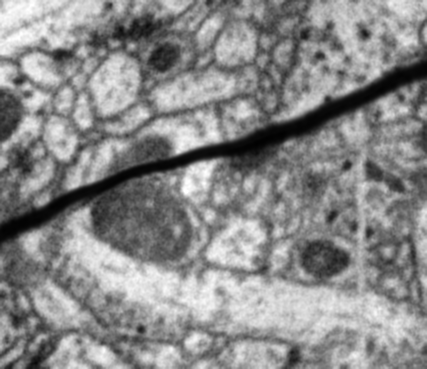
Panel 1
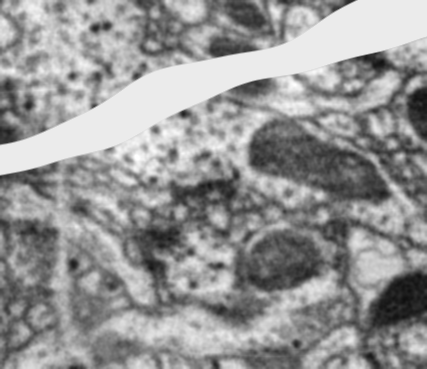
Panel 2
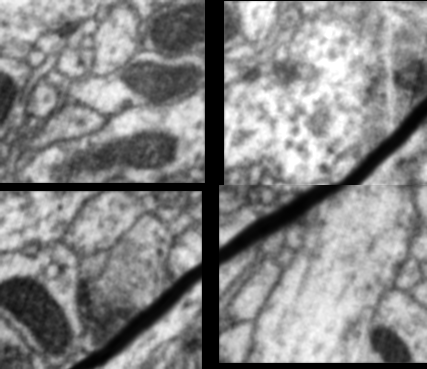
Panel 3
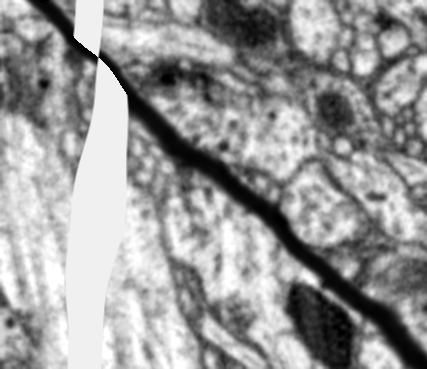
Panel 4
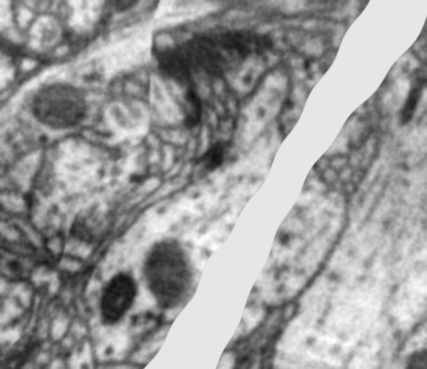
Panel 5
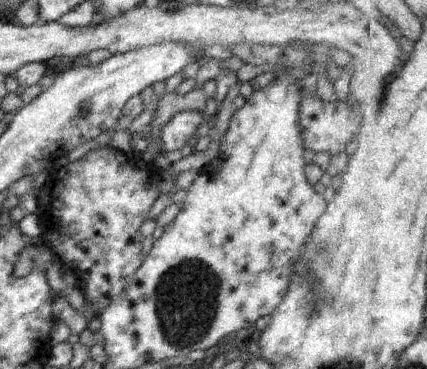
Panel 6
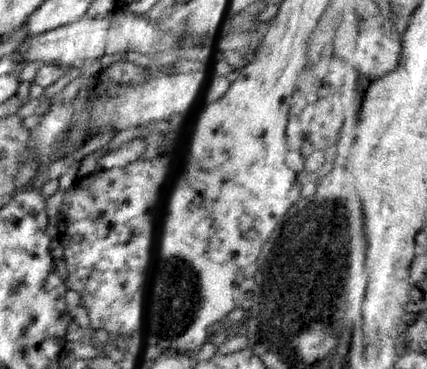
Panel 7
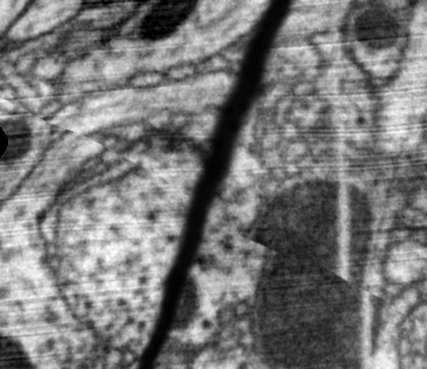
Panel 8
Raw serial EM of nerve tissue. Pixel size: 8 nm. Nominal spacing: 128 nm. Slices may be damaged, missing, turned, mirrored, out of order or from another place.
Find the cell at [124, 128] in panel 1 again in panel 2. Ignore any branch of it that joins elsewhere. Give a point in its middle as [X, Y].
[343, 125]

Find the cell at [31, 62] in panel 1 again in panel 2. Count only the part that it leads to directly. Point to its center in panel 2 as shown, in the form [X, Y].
[273, 86]

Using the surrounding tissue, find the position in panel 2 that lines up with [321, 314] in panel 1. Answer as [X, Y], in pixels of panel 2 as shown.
[103, 341]

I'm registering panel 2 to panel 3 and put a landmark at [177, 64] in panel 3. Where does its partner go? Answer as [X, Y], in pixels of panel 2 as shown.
[242, 43]

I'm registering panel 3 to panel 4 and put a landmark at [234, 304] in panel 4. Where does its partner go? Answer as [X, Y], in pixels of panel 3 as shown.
[194, 302]

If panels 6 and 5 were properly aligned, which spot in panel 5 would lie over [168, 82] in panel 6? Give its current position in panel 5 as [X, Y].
[142, 83]

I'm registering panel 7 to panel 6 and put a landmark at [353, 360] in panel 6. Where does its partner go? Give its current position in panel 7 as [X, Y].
[340, 356]

